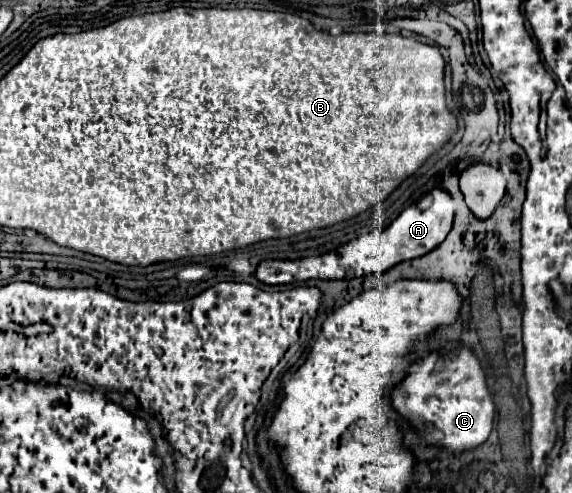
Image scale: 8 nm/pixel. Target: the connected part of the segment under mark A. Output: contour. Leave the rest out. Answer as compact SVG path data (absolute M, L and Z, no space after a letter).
M433 189L431 207L419 209L417 205L411 205L383 231L361 235L341 245L337 251L329 251L317 257L305 257L305 259L295 259L295 261L291 259L261 261L255 275L261 283L269 283L269 285L307 281L307 279L353 279L353 277L363 277L363 275L379 275L401 261L417 259L433 251L437 245L441 245L447 233L451 231L453 213L455 213L455 199L443 189Z

